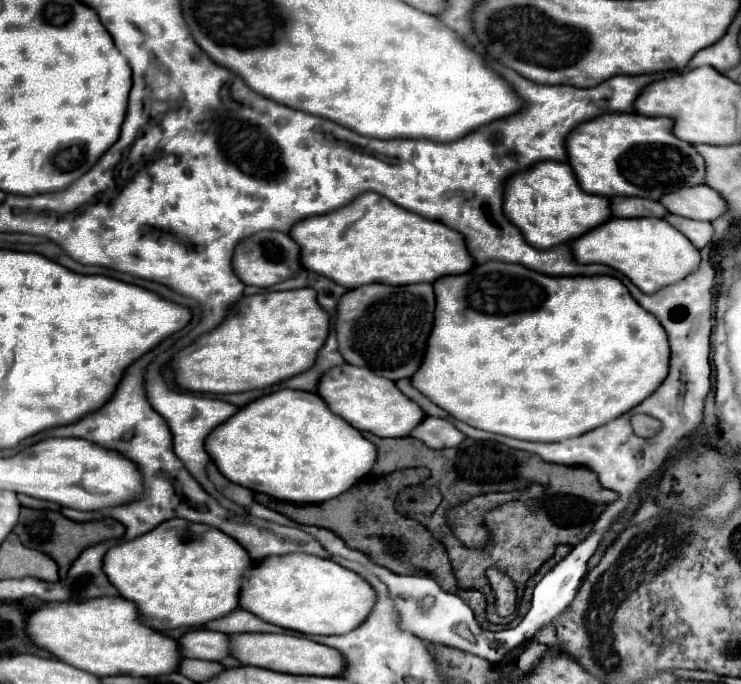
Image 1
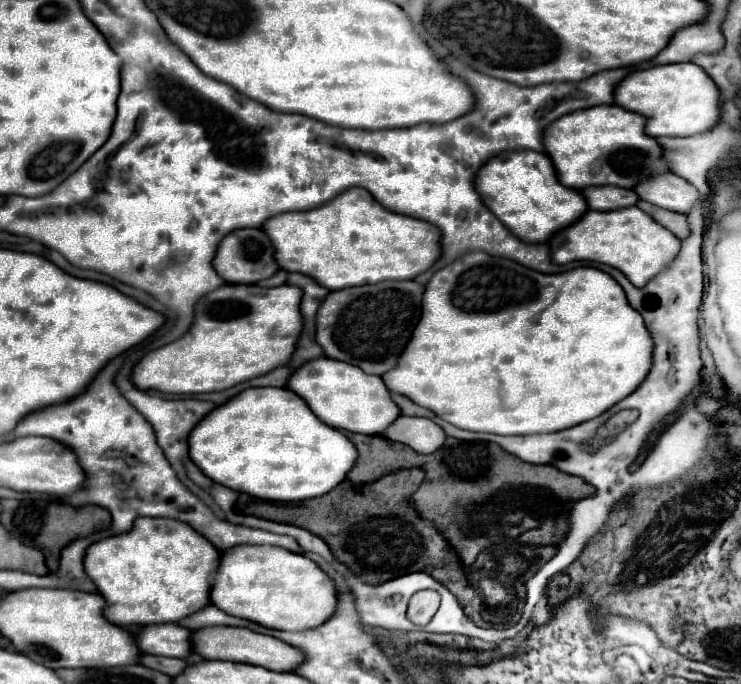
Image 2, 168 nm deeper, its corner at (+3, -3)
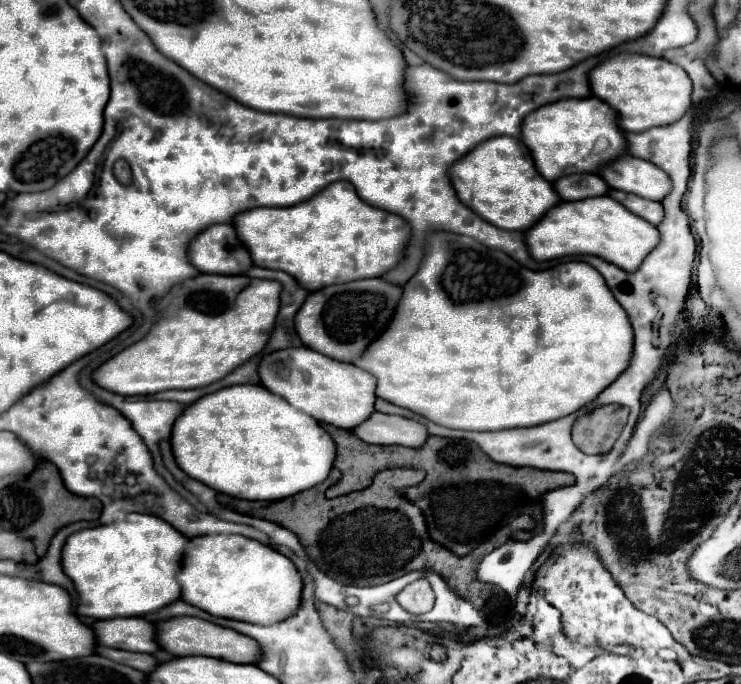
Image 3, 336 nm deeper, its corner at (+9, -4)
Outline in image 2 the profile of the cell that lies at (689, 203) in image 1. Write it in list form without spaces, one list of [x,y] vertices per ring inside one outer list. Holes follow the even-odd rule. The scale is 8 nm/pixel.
[[[663,171],[641,181],[635,185],[635,193],[657,207],[679,213],[687,213],[699,201],[699,191],[671,171]]]

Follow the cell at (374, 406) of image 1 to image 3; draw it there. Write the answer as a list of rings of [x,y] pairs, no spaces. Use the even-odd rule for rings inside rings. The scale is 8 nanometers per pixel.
[[[287,348],[273,352],[263,358],[259,366],[263,386],[299,408],[301,412],[313,416],[319,422],[333,424],[337,428],[353,430],[363,424],[375,410],[375,378],[355,364],[337,362],[333,358],[321,356],[311,348]]]

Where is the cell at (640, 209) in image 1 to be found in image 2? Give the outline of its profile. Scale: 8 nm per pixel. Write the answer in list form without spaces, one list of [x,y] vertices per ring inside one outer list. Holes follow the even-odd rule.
[[[585,187],[581,193],[587,199],[587,205],[597,211],[631,207],[639,201],[633,189],[623,189],[623,187]]]

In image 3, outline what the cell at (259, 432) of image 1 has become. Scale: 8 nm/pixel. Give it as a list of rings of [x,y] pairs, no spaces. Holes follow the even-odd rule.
[[[259,384],[229,386],[187,406],[173,426],[171,446],[177,464],[185,474],[217,492],[243,500],[283,500],[309,490],[329,476],[337,454],[335,442],[317,420],[305,412],[297,412],[287,400],[281,400],[281,396],[267,392],[267,388]]]

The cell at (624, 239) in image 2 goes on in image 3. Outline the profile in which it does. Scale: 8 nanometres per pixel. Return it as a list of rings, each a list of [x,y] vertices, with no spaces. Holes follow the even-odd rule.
[[[601,196],[577,202],[561,202],[559,208],[551,208],[541,224],[525,232],[525,242],[537,262],[591,254],[623,268],[625,272],[635,272],[641,266],[641,260],[653,248],[657,248],[661,234],[653,224],[633,216],[633,212],[615,202],[611,196]]]

